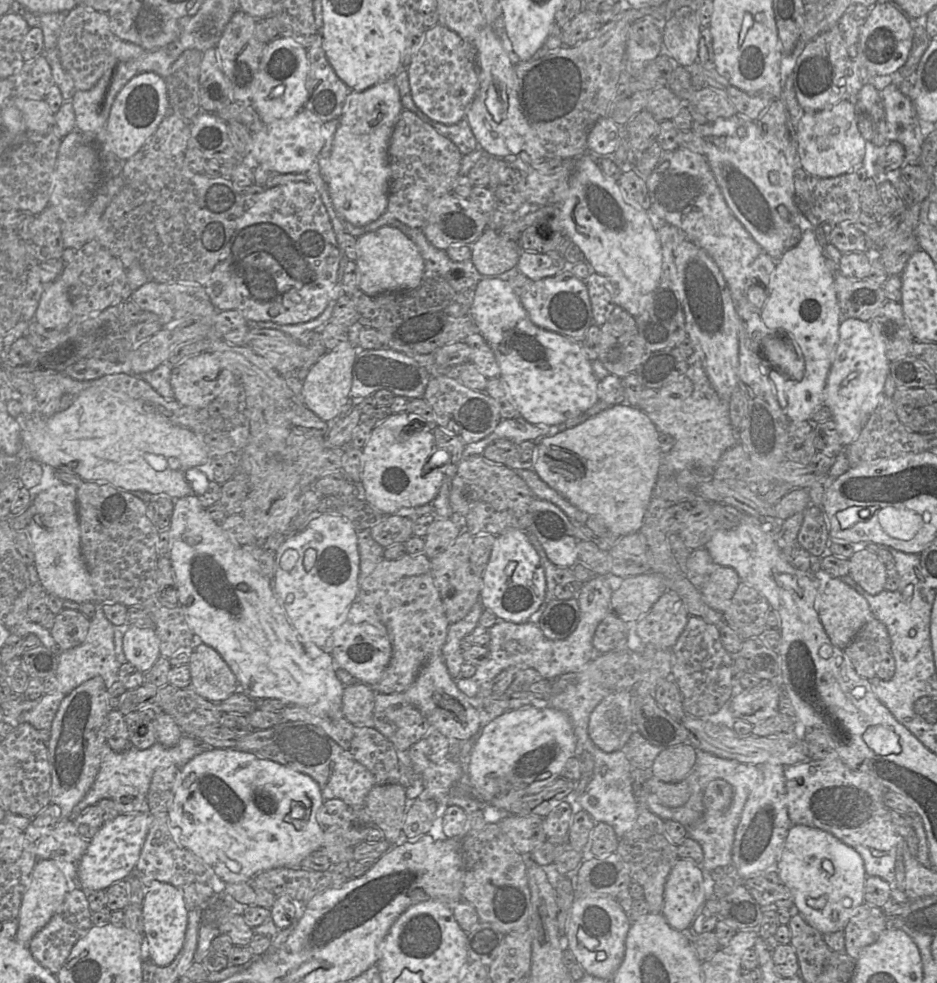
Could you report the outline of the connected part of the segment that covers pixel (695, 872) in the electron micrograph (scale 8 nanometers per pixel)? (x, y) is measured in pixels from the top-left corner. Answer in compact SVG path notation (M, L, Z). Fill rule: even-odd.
M679 858L665 884L662 915L676 930L687 930L706 899L700 866Z

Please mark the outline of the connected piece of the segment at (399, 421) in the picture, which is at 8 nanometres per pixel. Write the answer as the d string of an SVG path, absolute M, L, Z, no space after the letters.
M408 411L392 413L372 429L362 449L362 483L368 502L385 515L397 514L404 508L432 503L446 477L455 475L458 465L444 465L445 453L438 451L432 430L424 425L408 434L407 427L421 418Z

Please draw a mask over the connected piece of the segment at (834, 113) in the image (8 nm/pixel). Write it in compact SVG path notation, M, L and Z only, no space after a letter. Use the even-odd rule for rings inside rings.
M842 100L826 109L804 112L797 127L798 165L817 177L836 177L862 165L866 140L858 128L855 102Z

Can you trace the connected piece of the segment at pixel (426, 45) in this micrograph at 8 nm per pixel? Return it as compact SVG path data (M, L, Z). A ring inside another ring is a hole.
M438 24L427 29L423 45L406 68L415 105L435 122L453 125L463 120L479 90L477 50L472 42Z

